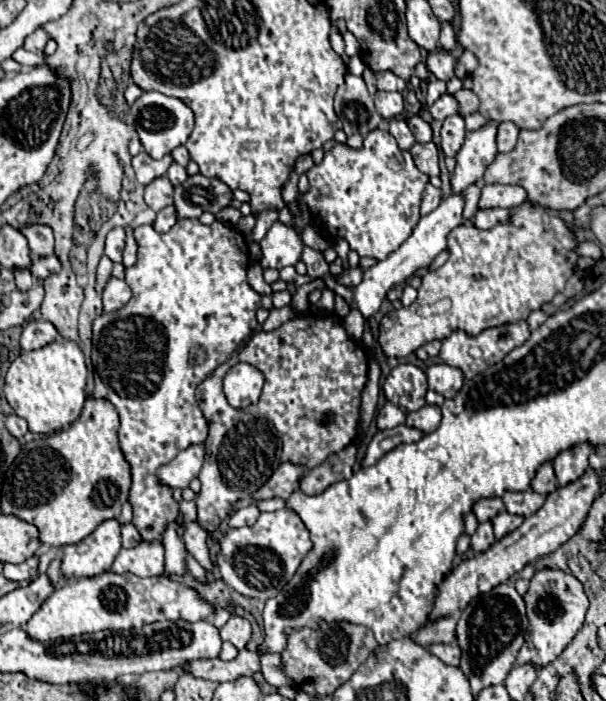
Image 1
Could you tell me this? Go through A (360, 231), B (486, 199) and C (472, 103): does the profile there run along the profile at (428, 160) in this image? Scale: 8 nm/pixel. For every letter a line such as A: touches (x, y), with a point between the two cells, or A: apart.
A: touches (416, 165)
B: apart
C: apart

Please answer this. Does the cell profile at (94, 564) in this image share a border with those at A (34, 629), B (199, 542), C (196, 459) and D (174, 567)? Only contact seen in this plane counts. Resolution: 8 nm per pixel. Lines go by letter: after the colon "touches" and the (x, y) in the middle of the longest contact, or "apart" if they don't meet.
A: touches (85, 576)
B: apart
C: apart
D: apart

